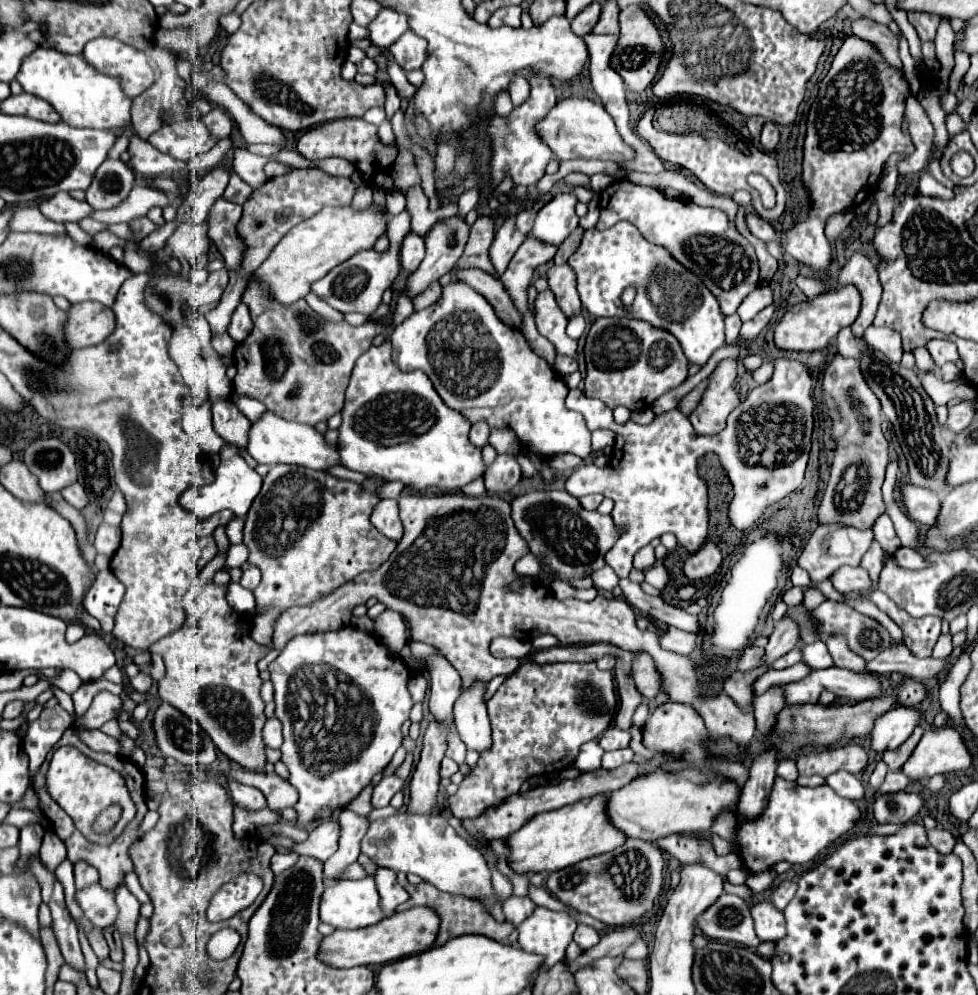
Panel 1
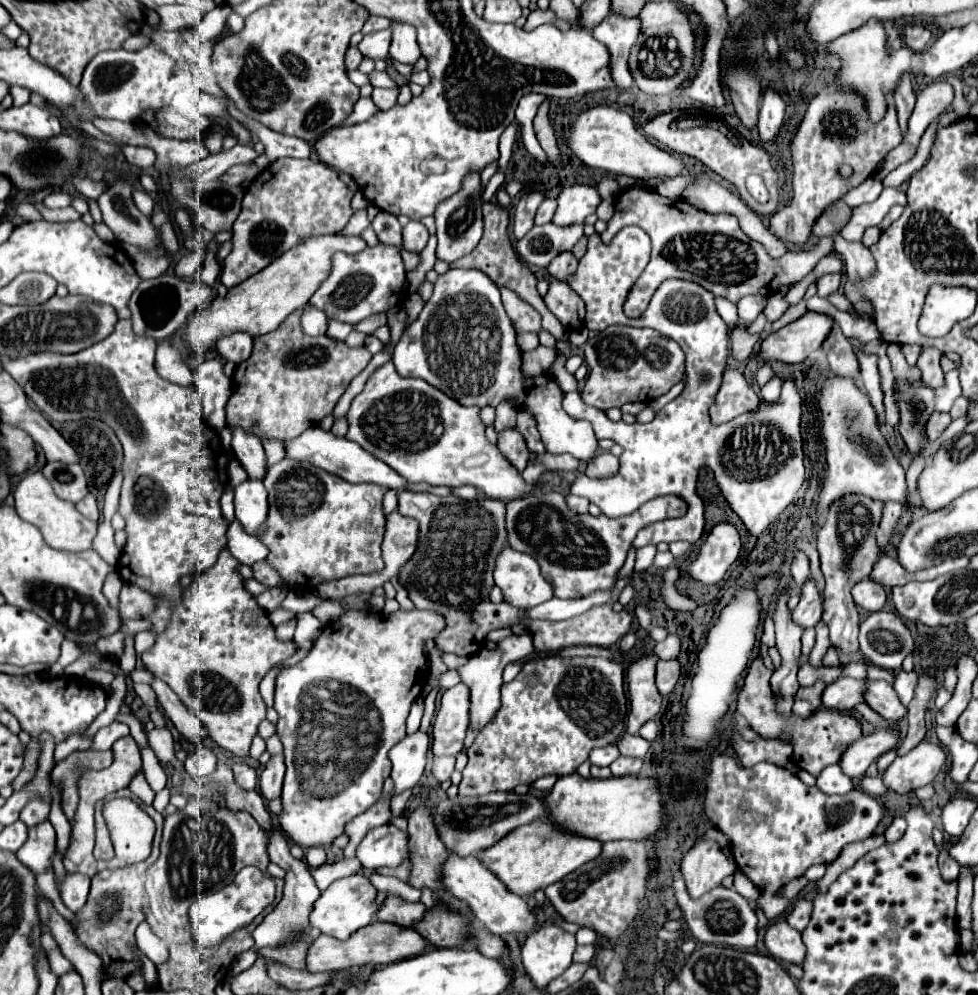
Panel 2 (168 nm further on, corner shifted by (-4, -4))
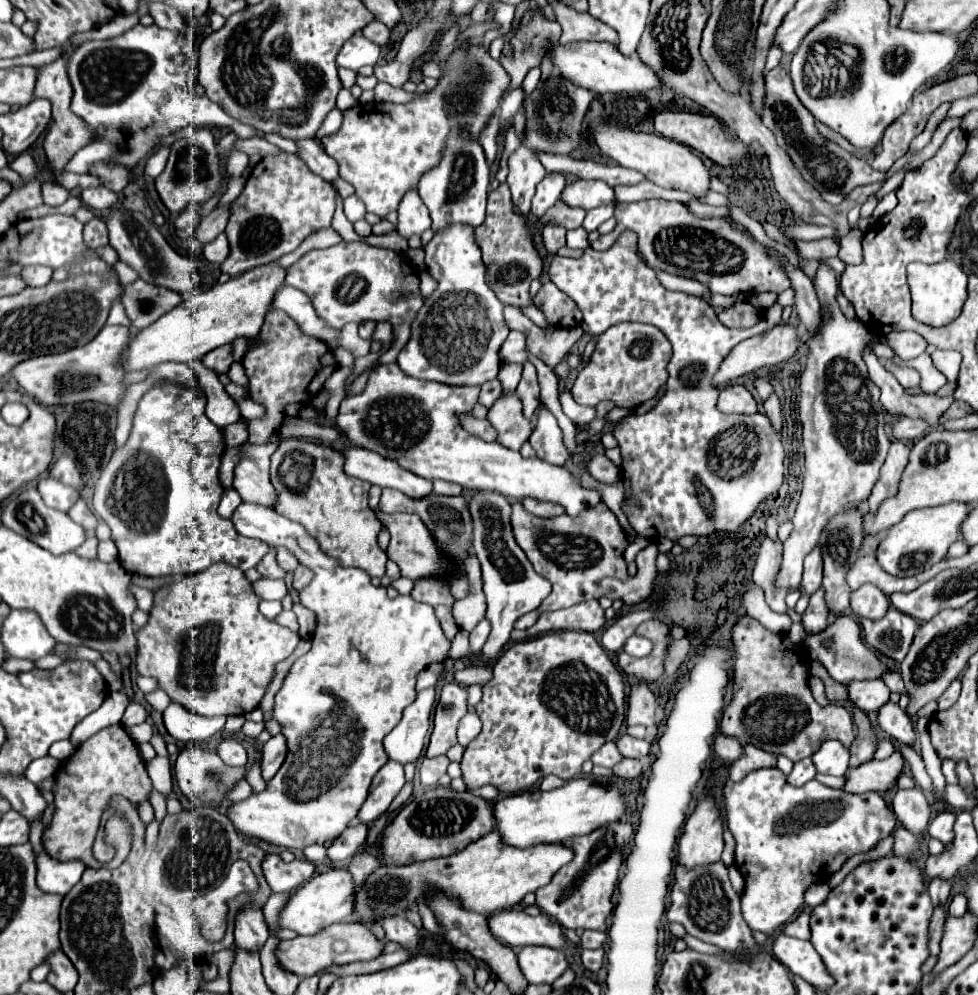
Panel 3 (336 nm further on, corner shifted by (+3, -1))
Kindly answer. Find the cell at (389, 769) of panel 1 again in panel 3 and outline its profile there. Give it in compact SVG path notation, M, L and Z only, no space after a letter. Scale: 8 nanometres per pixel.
M388 760L386 766L380 768L378 774L374 776L368 798L362 804L362 808L358 812L358 818L374 822L378 816L382 816L388 810L394 796L402 790L404 782L406 782L404 768L398 762Z

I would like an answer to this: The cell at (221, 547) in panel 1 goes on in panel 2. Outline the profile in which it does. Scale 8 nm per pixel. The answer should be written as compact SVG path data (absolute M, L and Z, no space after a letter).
M223 549L217 563L197 577L193 585L185 591L181 603L173 609L173 619L167 631L157 637L155 645L147 649L141 659L147 671L161 677L181 699L181 703L197 715L209 731L209 737L225 751L247 759L251 741L257 735L259 723L265 719L265 703L259 695L259 683L267 671L295 653L293 641L279 643L275 639L275 627L271 625L265 609L261 609L253 595L245 591L243 579L237 573L237 559Z

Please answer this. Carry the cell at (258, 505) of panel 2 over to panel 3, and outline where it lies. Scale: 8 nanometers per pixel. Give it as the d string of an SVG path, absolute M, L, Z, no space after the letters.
M242 502L234 516L232 516L232 522L234 522L234 528L238 534L242 536L248 536L248 538L258 538L262 542L266 542L268 546L284 546L288 548L296 560L302 564L302 566L308 566L312 572L314 572L314 578L312 582L300 590L300 592L308 592L304 594L304 606L310 608L314 614L316 614L316 630L312 634L312 647L308 654L300 656L294 666L290 668L290 674L286 676L284 680L284 686L280 688L280 692L276 694L276 706L274 706L274 718L282 724L282 734L288 738L288 756L282 764L282 768L276 772L276 776L266 784L266 790L258 792L258 794L252 794L250 798L242 800L242 802L234 802L228 806L226 810L226 816L230 818L230 822L236 826L236 830L246 836L246 838L252 838L252 840L262 840L262 842L268 842L268 844L274 844L274 846L282 846L282 848L288 848L288 850L302 850L310 844L324 844L326 840L332 840L336 836L340 836L350 820L354 820L358 816L358 810L360 806L364 804L366 800L366 794L368 794L368 786L372 782L372 778L376 776L376 772L388 762L388 756L384 754L384 746L382 746L382 740L386 734L390 734L390 730L400 722L402 718L402 710L414 702L416 698L416 676L420 670L424 670L428 664L434 664L434 662L442 662L442 660L448 660L448 652L450 652L450 642L448 638L444 638L444 632L442 632L442 626L440 626L440 620L436 618L434 610L428 606L428 604L422 604L422 602L416 602L412 596L396 596L394 600L388 598L386 594L386 588L384 586L374 586L370 582L370 576L364 574L364 570L360 568L342 568L334 558L326 556L318 542L304 530L304 526L276 514L276 510L272 508L266 508L266 506L258 506L258 504L246 504Z

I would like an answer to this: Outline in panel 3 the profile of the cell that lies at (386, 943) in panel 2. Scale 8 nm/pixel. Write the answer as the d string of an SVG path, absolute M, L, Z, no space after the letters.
M340 922L336 926L328 926L328 928L320 930L320 934L296 936L292 940L278 942L276 956L278 956L280 966L284 966L284 970L304 978L304 976L314 976L322 968L328 968L328 966L344 966L350 962L372 960L382 954L382 946L384 944L374 938L374 934L368 930L368 926L364 926L360 922Z

